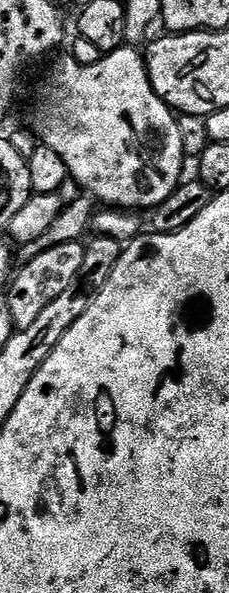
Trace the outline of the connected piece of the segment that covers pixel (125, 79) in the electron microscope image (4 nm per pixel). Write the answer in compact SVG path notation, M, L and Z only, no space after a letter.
M127 45L103 54L102 59L96 61L96 65L80 65L73 61L56 64L51 69L46 84L42 87L42 96L39 97L38 108L34 111L34 125L32 127L40 140L41 146L56 149L56 153L60 153L60 157L64 157L64 165L70 170L70 179L73 182L78 182L82 186L79 188L83 192L89 193L99 204L106 207L120 207L123 211L146 213L160 206L164 201L168 201L168 197L172 197L172 193L184 179L182 166L188 162L188 156L184 149L184 137L180 137L178 115L175 112L170 112L170 107L165 101L167 102L160 94L159 88L153 87L150 83L150 71L146 68L143 52L141 50L138 52L138 49Z

